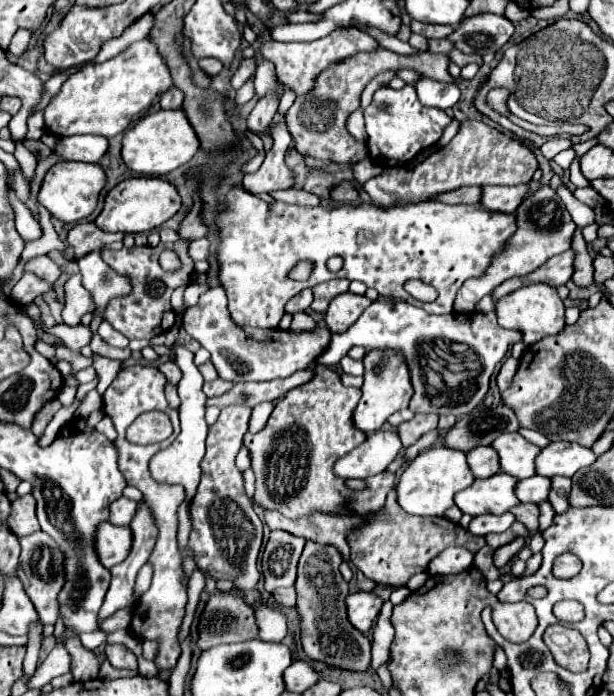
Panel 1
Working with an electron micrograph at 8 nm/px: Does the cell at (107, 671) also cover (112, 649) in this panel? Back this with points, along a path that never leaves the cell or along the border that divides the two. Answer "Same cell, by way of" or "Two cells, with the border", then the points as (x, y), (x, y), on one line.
Two cells, with the border (107, 659), (115, 668), (130, 670), (135, 673)

